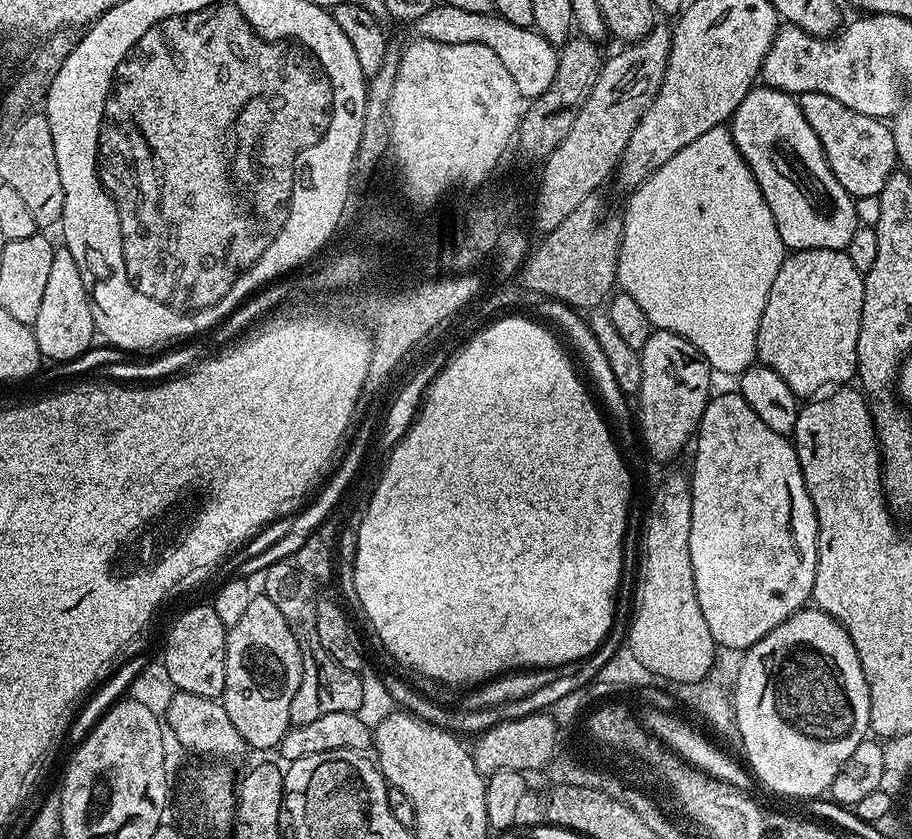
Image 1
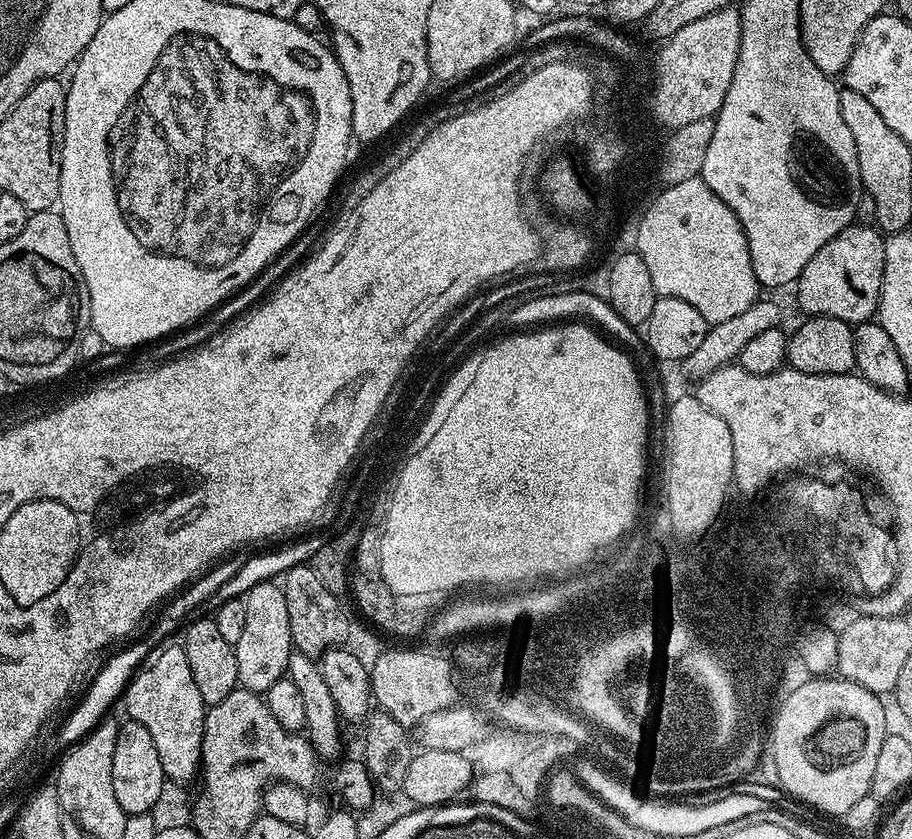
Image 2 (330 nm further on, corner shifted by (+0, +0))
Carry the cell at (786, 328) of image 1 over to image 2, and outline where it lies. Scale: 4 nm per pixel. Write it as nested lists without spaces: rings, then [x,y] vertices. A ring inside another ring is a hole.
[[[853,222],[802,270],[800,279],[794,285],[796,300],[808,316],[829,316],[853,326],[871,321],[877,315],[880,306],[880,291],[884,277],[884,242],[885,237],[875,227]]]

